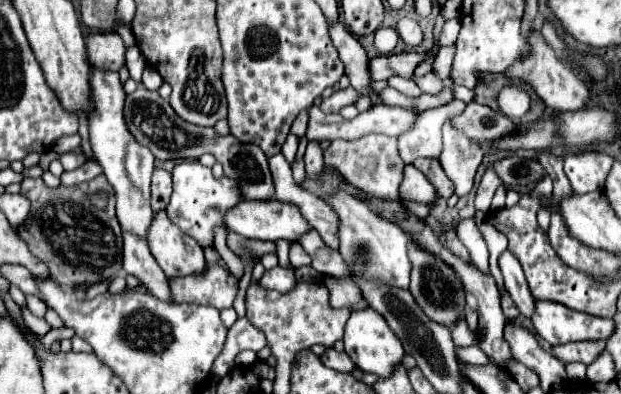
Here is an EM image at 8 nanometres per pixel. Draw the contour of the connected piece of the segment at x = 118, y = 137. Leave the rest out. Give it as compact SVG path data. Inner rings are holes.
M92 68L90 88L92 88L92 114L88 114L88 126L90 126L90 142L94 156L104 168L104 174L116 192L116 214L122 230L132 232L138 238L146 240L150 222L154 218L154 212L150 208L150 178L154 170L152 152L140 146L138 142L134 142L132 134L128 134L122 116L126 92L120 84L118 72Z

